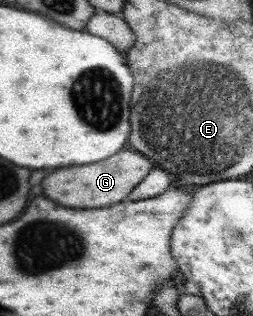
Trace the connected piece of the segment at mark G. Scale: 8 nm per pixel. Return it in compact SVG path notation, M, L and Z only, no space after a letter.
M120 150L118 154L110 158L102 159L102 162L86 164L86 166L70 166L60 168L54 174L48 174L42 180L42 192L48 200L58 202L60 206L70 208L98 208L98 206L110 206L127 198L148 171L154 167L153 162L140 153L130 150Z

